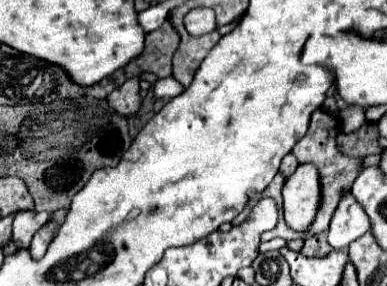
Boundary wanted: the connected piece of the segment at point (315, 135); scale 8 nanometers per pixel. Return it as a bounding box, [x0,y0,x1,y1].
[292,109,362,235]

